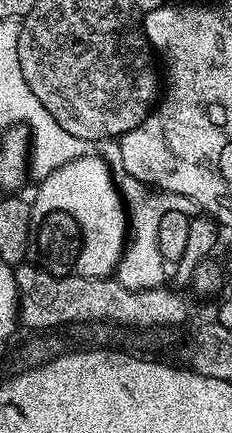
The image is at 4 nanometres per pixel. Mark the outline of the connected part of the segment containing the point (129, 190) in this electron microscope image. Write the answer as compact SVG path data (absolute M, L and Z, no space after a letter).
M127 175L119 178L118 188L128 211L130 236L124 246L124 253L116 265L115 280L120 281L122 287L126 287L130 291L159 289L165 284L166 262L158 247L158 222L162 219L162 215L166 215L166 211L182 211L192 215L197 212L198 207L193 201L186 199L186 195L157 191Z

